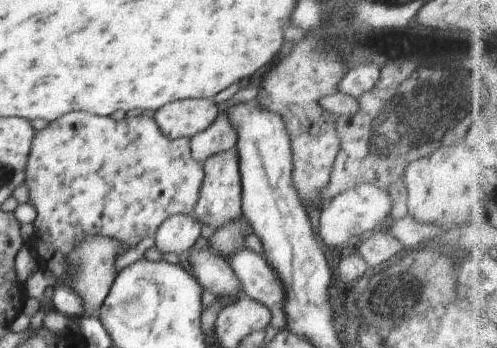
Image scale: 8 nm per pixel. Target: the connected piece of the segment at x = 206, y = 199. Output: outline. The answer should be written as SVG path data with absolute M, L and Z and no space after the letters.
M236 146L214 154L202 163L204 179L193 210L193 216L203 224L210 224L216 230L228 222L239 220L242 214L242 174Z

